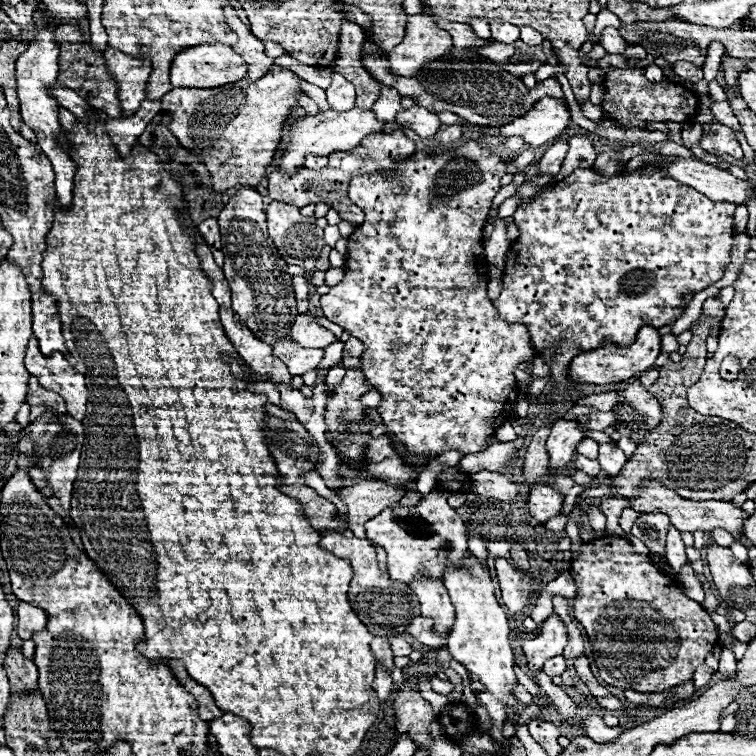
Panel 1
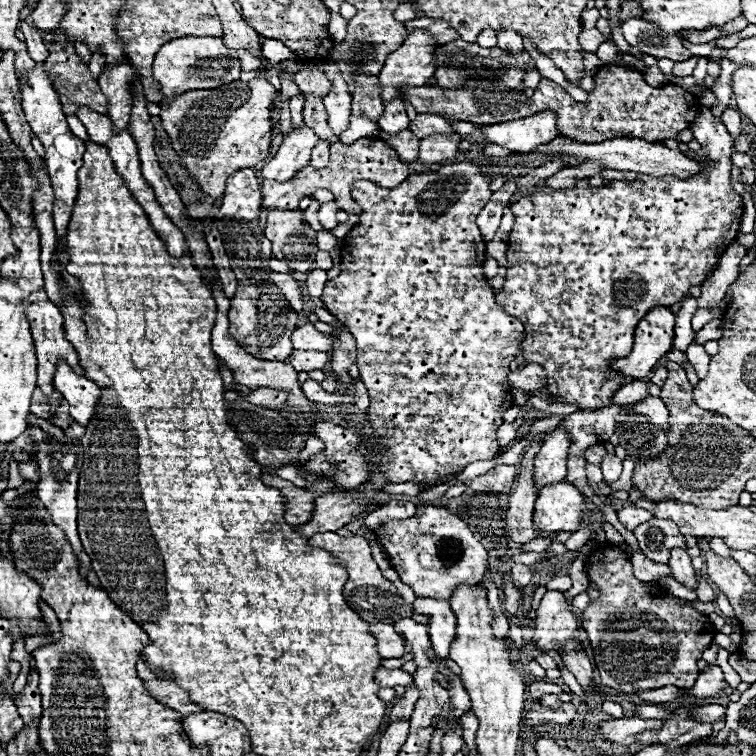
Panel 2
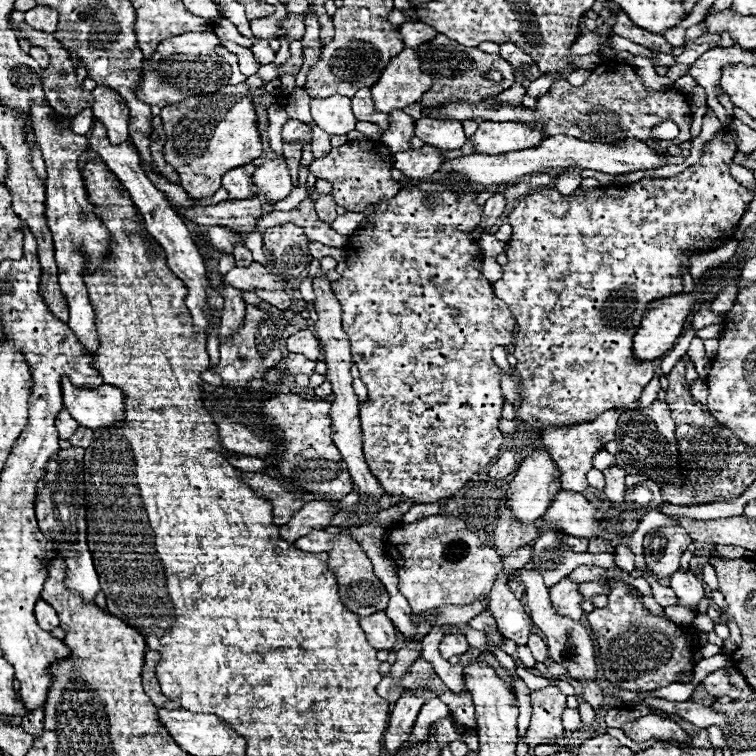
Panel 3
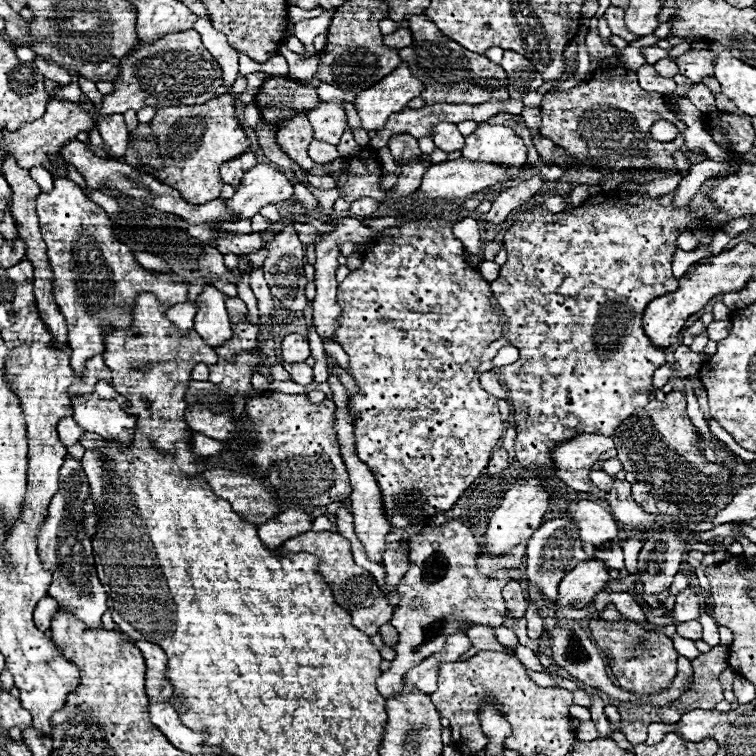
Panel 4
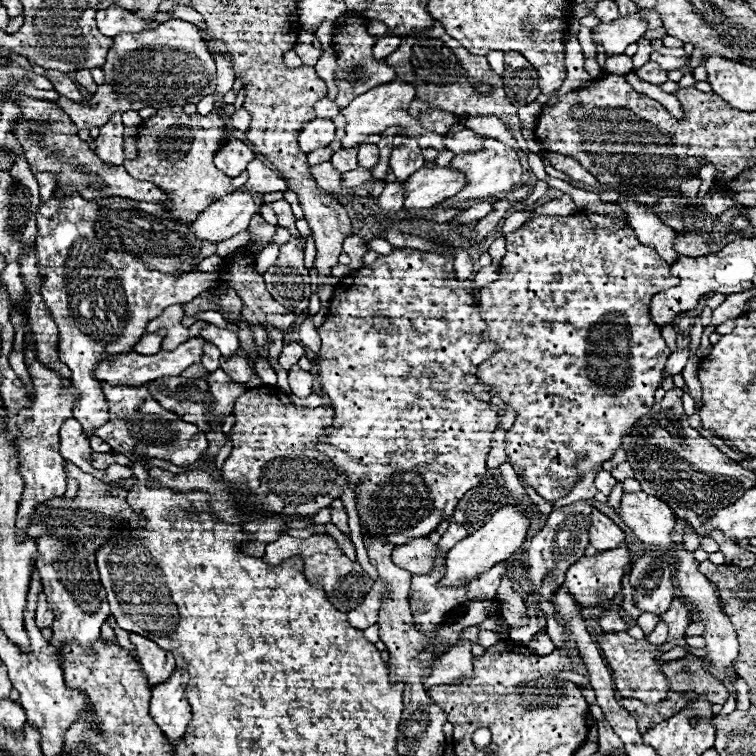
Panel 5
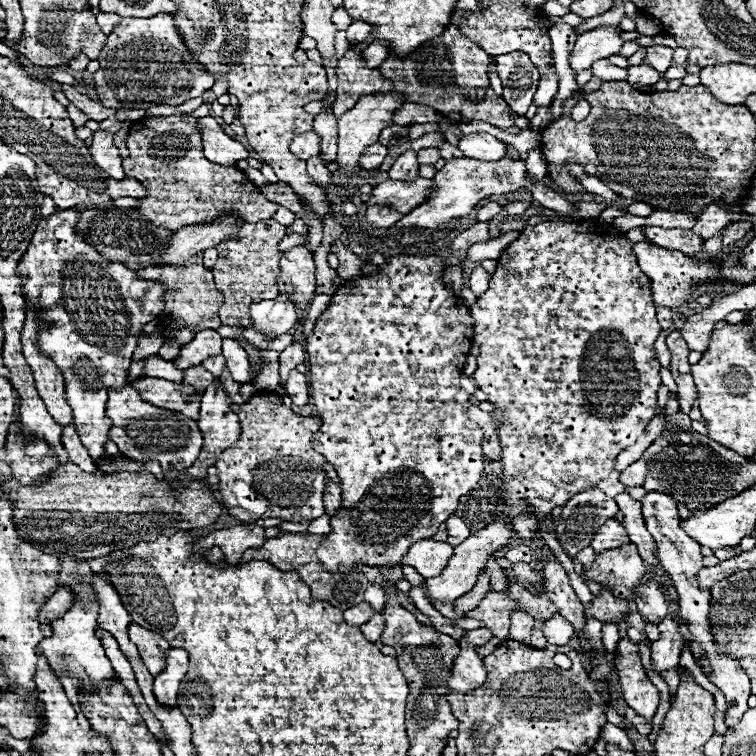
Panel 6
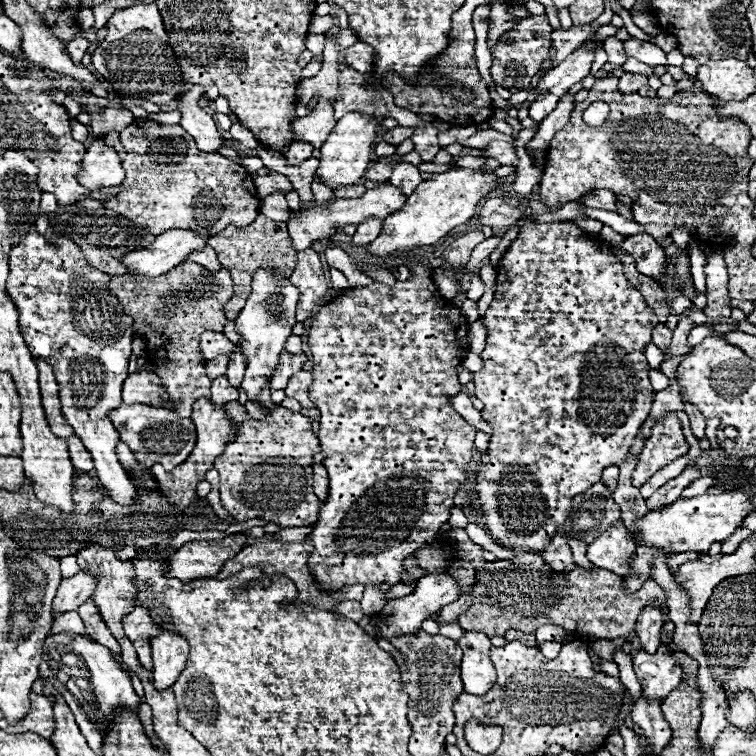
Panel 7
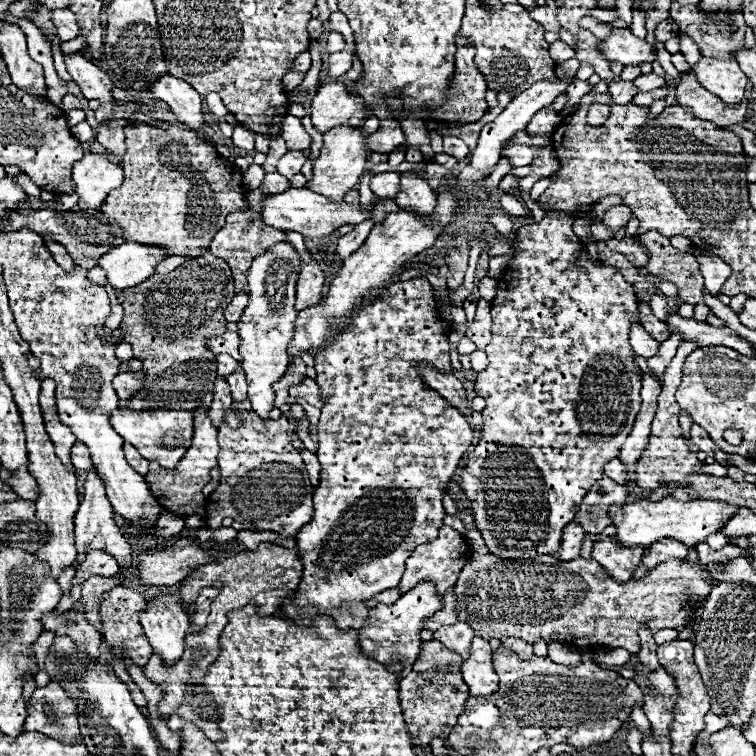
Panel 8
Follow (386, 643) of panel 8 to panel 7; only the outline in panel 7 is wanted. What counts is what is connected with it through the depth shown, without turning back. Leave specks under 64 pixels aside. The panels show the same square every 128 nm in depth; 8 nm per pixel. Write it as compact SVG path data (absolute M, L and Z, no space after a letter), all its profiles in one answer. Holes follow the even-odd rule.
M426 574L422 576L416 586L414 586L414 592L400 598L400 600L390 600L376 616L376 628L378 628L378 634L374 636L376 640L392 640L396 636L406 636L406 634L412 634L412 632L418 632L420 630L420 624L424 620L428 620L432 614L436 614L440 608L444 608L446 604L452 604L454 600L458 600L460 596L460 588L456 586L454 578L448 576L448 574Z

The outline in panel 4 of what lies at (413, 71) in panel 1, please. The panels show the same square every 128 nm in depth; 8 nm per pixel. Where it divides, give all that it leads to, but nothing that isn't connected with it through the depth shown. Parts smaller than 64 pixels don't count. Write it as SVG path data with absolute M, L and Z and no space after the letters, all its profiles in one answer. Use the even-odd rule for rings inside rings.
M402 62L384 80L356 96L354 108L360 116L360 128L380 130L392 114L406 110L406 104L420 96L422 90L424 84L420 84L420 80L410 74L408 64Z

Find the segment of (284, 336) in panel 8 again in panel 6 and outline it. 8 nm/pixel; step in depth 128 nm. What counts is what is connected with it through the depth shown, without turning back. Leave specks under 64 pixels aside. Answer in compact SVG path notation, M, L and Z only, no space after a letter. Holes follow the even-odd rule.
M278 296L276 300L252 302L250 318L252 318L250 328L264 336L286 334L298 324L296 304L292 304L286 296Z

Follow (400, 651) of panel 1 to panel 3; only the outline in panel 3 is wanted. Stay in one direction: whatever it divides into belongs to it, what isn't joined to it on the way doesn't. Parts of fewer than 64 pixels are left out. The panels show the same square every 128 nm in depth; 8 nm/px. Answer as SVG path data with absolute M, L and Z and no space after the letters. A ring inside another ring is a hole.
M384 610L370 614L370 616L362 616L360 626L366 632L368 642L374 648L378 648L378 650L386 648L390 652L394 650L394 646L396 646L396 626L392 624L392 620L386 616Z

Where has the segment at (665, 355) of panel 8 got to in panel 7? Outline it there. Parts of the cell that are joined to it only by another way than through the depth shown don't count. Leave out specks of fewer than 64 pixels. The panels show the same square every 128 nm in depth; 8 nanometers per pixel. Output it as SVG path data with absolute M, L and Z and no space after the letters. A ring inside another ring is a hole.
M680 316L680 322L674 330L674 336L672 336L672 342L670 342L670 348L666 352L664 358L670 358L670 356L684 356L692 350L692 346L688 346L686 338L690 334L690 330L694 328L694 322L690 322L686 316Z

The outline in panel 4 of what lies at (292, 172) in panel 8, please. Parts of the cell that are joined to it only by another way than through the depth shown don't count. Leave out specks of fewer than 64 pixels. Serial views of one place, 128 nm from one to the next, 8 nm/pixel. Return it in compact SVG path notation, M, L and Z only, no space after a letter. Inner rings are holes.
M320 102L312 112L308 112L308 120L314 130L314 140L338 144L344 132L346 112L340 106L342 102Z

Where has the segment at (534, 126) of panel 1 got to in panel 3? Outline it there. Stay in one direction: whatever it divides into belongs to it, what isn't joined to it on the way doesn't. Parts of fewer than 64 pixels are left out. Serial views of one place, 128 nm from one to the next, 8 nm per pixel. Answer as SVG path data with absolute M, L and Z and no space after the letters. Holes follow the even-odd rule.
M480 122L480 128L470 138L476 154L506 154L534 148L544 134L538 128L520 122Z

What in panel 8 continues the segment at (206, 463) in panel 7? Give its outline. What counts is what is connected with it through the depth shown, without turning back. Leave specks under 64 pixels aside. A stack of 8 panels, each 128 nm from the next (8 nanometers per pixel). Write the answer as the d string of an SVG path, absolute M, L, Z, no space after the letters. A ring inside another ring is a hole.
M204 408L196 410L194 416L194 436L192 436L192 444L188 448L188 452L184 454L184 458L180 460L180 464L174 470L164 470L160 468L160 464L150 462L150 470L146 474L146 482L154 494L154 498L168 510L174 512L178 516L190 516L194 514L194 510L204 502L204 494L202 488L212 480L210 478L210 468L218 466L216 454L218 454L218 428L212 426L208 412Z

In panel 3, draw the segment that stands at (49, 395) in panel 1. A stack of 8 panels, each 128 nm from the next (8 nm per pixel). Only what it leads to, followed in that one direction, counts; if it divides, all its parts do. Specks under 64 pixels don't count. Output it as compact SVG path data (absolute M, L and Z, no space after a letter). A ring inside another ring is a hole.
M63 409L57 416L55 420L55 426L59 434L59 438L62 440L68 440L74 432L76 432L76 428L78 428L78 424L76 424L76 420L72 420L72 416Z

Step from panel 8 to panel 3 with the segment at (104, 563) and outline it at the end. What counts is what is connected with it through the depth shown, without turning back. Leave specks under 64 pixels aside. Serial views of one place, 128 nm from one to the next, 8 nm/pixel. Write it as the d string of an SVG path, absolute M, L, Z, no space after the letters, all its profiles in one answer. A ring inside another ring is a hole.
M38 600L36 602L36 620L38 624L44 628L44 630L54 630L58 626L58 616L56 612L44 602L44 600Z

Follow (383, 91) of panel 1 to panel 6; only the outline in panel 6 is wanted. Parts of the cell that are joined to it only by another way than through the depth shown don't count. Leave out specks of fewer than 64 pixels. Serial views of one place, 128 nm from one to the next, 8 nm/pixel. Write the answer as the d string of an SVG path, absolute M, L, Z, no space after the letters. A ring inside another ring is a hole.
M404 152L390 168L390 178L392 180L400 180L400 182L406 182L406 180L416 180L418 178L418 162L416 162L416 152Z

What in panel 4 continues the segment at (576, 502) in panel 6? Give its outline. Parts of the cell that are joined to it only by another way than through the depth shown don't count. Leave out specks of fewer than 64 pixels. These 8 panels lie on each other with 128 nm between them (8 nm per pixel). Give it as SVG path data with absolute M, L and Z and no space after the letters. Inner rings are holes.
M570 516L554 518L544 522L532 536L532 540L526 546L526 574L528 574L528 584L538 586L538 590L544 596L550 596L548 602L556 604L558 596L558 584L566 576L566 570L572 570L578 562L590 560L590 556L582 550L582 540L576 536L576 524L572 524ZM562 566L562 568L560 568ZM566 566L566 568L564 568ZM528 600L525 618L527 620L526 628L528 636L530 638L538 638L542 634L542 630L544 630L544 620L542 620L542 616L538 612L536 602Z

